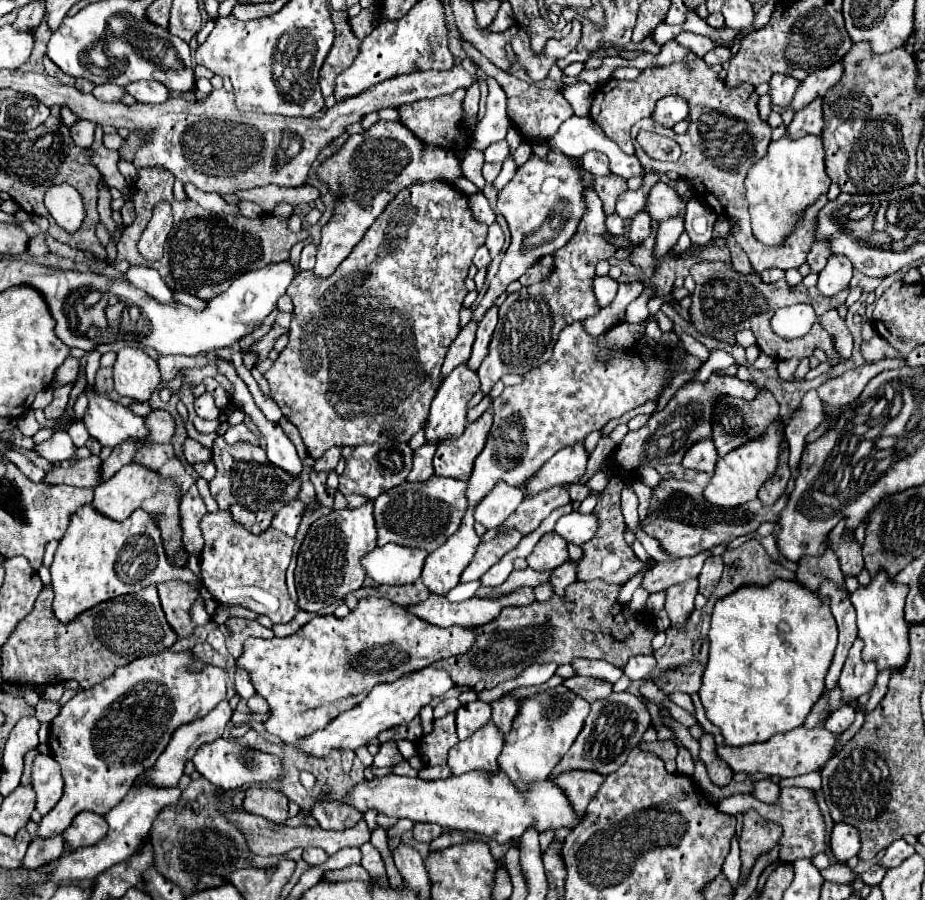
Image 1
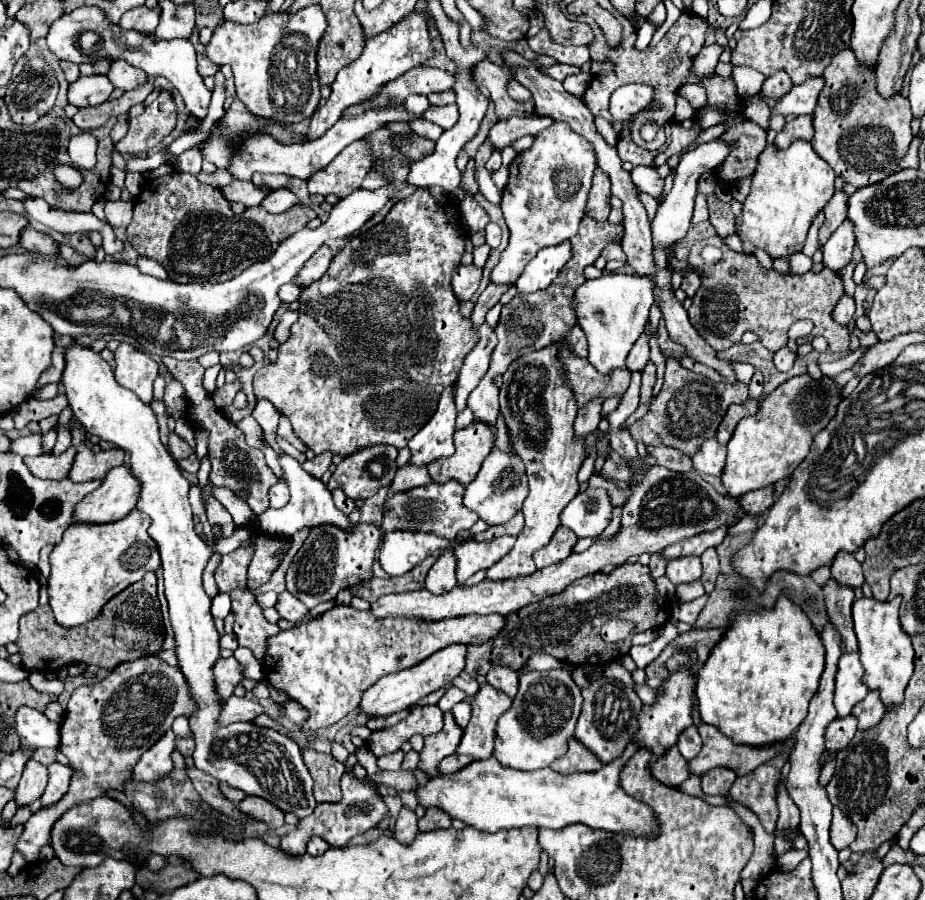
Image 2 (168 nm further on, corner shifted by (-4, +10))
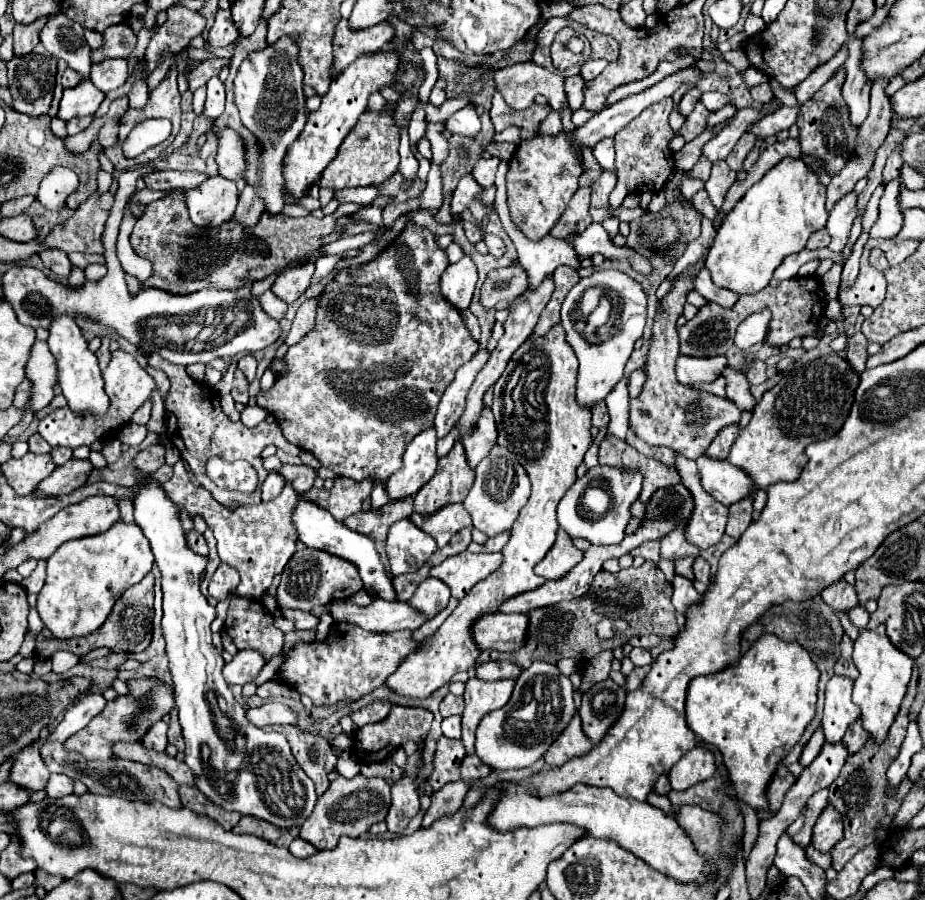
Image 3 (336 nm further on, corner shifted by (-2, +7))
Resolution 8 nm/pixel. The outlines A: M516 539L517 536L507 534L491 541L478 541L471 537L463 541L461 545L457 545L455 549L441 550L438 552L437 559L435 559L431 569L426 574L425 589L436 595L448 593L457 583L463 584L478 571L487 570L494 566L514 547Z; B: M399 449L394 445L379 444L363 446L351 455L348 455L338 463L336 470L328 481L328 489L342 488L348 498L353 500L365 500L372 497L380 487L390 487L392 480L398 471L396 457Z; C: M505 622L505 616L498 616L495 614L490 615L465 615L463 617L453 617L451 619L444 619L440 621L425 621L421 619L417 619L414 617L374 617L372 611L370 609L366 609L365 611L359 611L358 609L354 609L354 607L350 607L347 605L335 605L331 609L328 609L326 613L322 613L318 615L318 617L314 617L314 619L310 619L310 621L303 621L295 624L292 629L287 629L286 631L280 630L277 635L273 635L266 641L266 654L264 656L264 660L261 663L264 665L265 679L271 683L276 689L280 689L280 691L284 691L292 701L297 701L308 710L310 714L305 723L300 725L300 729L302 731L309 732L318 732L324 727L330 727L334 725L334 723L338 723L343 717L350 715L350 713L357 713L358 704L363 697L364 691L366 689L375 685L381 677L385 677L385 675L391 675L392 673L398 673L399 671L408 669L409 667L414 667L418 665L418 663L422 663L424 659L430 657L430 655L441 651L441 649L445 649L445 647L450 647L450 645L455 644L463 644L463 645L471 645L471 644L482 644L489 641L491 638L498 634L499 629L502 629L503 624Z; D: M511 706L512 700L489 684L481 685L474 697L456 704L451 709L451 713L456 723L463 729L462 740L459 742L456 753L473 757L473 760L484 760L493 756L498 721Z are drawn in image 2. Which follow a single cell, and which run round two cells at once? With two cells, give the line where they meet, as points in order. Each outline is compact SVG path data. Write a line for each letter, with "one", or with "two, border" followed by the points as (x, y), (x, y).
A: two, border (455, 549), (455, 577), (457, 582)
B: one
C: one
D: two, border (471, 698), (471, 714), (463, 730)

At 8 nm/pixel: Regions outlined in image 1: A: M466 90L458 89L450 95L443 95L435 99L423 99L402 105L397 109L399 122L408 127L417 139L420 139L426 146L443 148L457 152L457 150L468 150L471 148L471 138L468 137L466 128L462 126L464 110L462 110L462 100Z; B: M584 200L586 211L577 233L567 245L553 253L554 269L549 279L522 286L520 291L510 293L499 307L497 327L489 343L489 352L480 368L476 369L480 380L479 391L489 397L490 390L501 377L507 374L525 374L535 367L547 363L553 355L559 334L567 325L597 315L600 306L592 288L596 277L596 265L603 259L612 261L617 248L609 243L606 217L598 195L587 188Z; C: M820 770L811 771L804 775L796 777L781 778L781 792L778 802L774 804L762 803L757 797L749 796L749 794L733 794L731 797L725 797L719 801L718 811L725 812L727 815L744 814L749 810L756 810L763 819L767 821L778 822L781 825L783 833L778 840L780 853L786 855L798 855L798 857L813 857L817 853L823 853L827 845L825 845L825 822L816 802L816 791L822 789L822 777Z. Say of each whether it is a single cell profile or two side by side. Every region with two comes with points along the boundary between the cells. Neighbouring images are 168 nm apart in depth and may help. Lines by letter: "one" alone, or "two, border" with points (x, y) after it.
A: one
B: one
C: two, border (781, 789), (788, 786), (799, 786), (810, 788), (814, 792)

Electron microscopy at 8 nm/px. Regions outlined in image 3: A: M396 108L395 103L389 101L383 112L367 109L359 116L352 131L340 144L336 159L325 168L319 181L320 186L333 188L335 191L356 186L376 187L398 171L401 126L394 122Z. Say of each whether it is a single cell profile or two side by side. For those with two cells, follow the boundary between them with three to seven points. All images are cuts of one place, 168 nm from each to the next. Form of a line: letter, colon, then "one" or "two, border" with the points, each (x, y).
A: one

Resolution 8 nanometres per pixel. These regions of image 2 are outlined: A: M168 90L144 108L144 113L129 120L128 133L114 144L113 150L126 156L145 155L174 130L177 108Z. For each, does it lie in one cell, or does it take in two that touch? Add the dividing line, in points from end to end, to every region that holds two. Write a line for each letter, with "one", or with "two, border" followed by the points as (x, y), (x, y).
A: one

